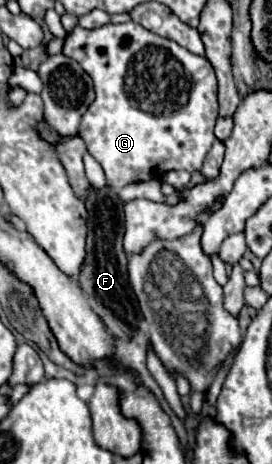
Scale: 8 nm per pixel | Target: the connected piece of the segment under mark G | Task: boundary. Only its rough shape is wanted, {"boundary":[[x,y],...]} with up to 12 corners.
{"boundary":[[133,21],[77,25],[79,137],[121,189],[201,169],[217,77]]}

